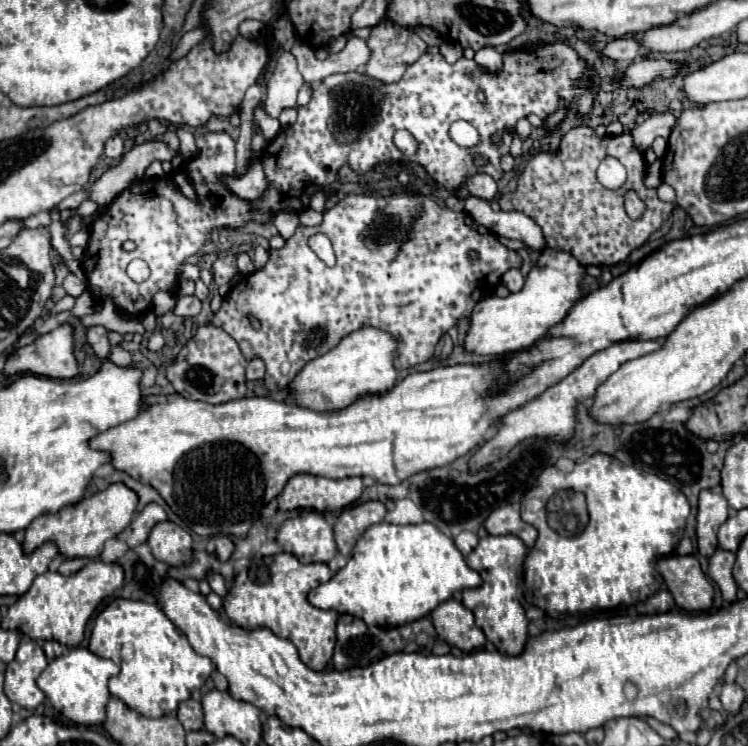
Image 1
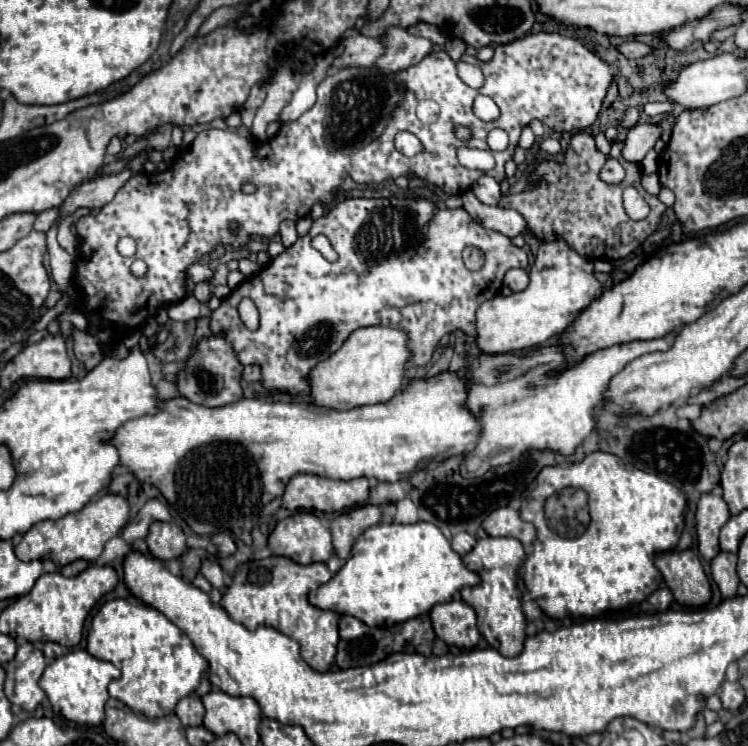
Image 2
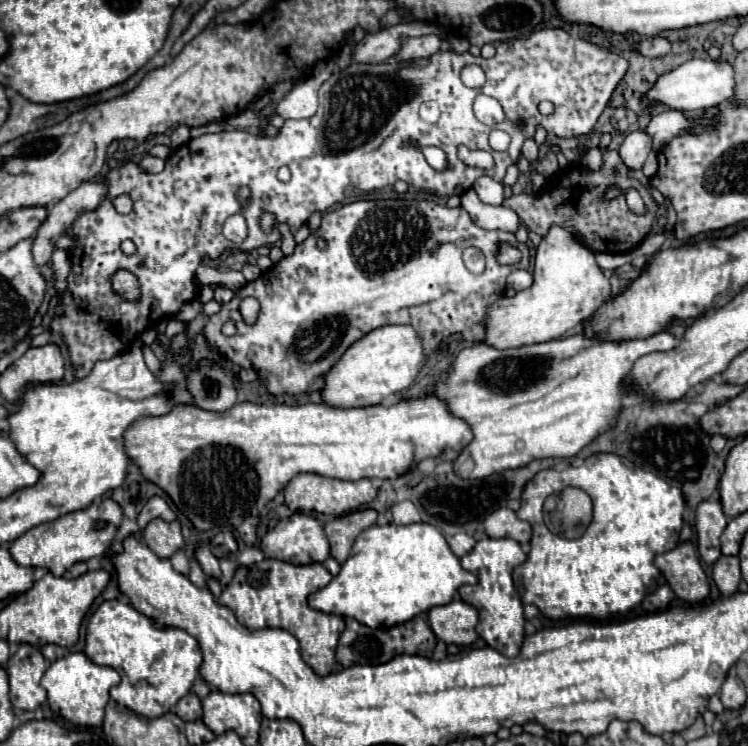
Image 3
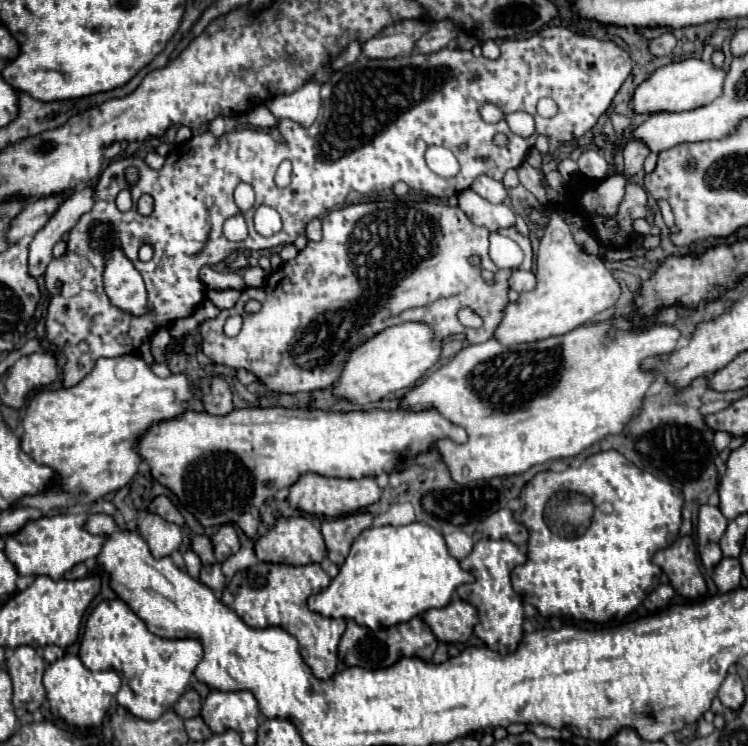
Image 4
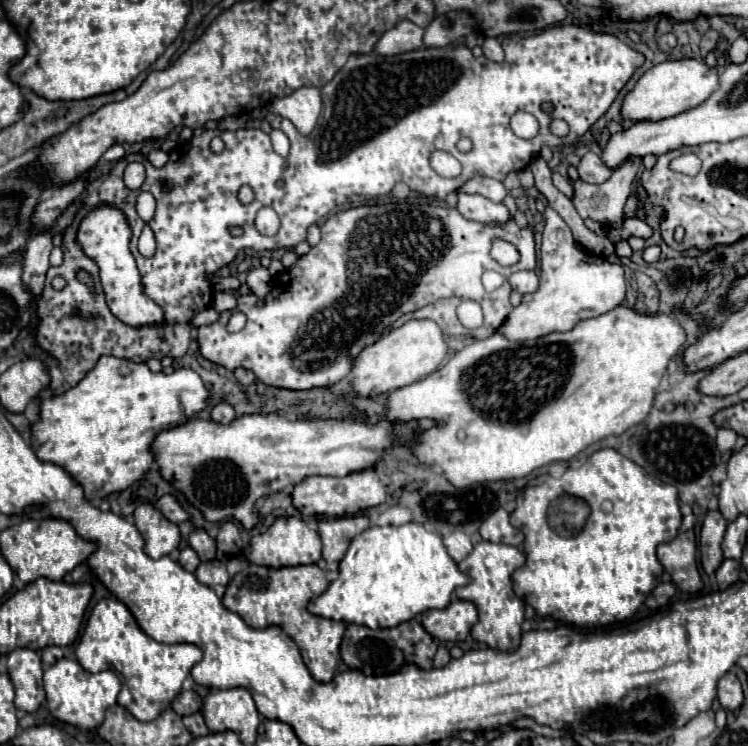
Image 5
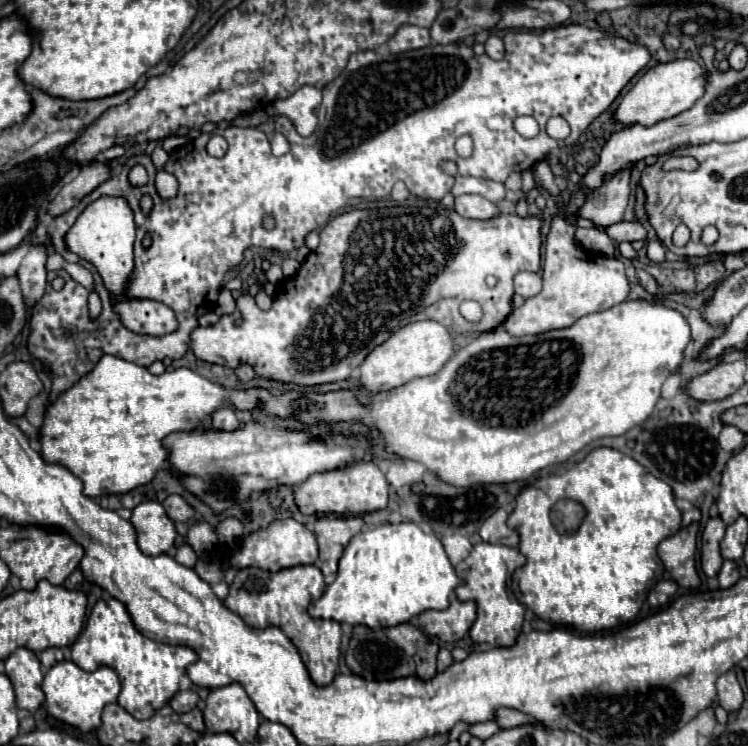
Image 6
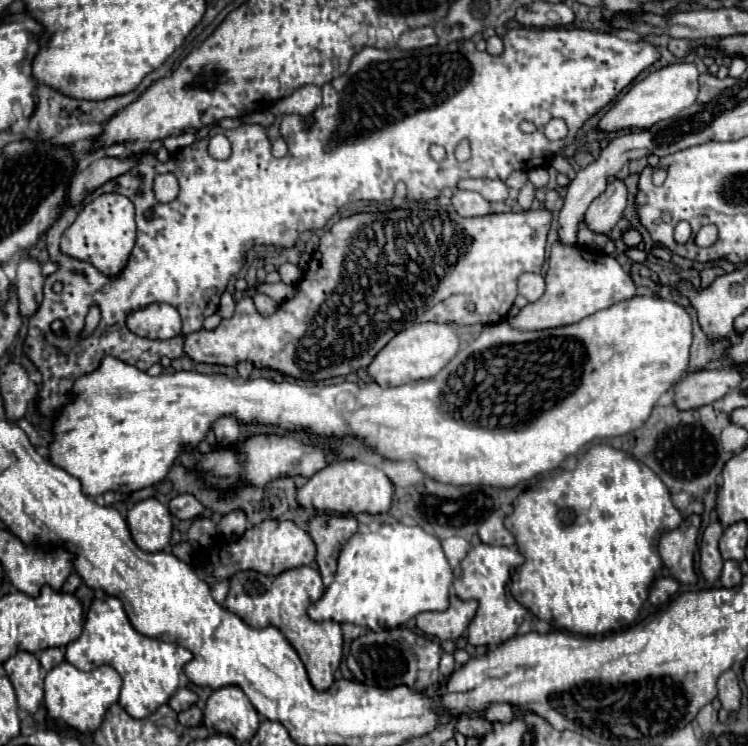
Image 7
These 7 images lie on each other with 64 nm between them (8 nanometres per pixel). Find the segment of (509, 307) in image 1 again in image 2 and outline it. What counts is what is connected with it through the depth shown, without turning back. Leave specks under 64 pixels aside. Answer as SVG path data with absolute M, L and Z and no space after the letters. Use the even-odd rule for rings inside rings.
M562 240L552 244L542 242L530 268L528 288L510 296L494 296L478 306L476 346L484 354L504 354L510 350L544 346L552 342L552 336L558 336L578 312L598 298L602 290L602 284L594 278L590 260L568 248Z

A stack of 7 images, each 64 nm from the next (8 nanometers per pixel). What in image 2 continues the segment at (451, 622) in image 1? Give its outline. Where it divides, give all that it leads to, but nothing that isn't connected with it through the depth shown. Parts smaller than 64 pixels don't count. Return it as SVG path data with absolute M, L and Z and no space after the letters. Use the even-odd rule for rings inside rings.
M462 600L436 604L430 612L434 632L440 640L458 648L474 648L480 640L476 614Z

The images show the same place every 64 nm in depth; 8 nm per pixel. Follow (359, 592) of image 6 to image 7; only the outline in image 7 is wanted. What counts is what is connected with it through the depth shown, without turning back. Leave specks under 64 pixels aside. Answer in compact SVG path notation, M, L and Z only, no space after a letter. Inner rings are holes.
M402 522L382 524L380 532L354 534L340 552L338 570L334 582L326 588L324 596L310 604L308 616L312 620L334 620L366 626L370 630L388 630L406 624L410 618L426 610L446 610L454 574L442 552L442 544L436 536L426 534L420 526L406 526Z

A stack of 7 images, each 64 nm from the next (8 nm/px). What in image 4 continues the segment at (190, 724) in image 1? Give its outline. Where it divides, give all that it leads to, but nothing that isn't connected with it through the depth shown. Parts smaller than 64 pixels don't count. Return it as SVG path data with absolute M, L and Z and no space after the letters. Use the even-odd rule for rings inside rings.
M186 690L184 696L172 706L172 710L182 718L194 718L194 716L200 716L200 706L202 706L202 700L200 700L198 692Z

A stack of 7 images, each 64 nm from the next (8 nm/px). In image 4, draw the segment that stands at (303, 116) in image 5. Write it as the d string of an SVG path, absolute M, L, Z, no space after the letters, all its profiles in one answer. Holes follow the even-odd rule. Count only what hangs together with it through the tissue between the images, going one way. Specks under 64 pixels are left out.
M310 80L292 94L272 96L266 106L276 118L290 118L308 126L316 120L320 110L320 84Z

